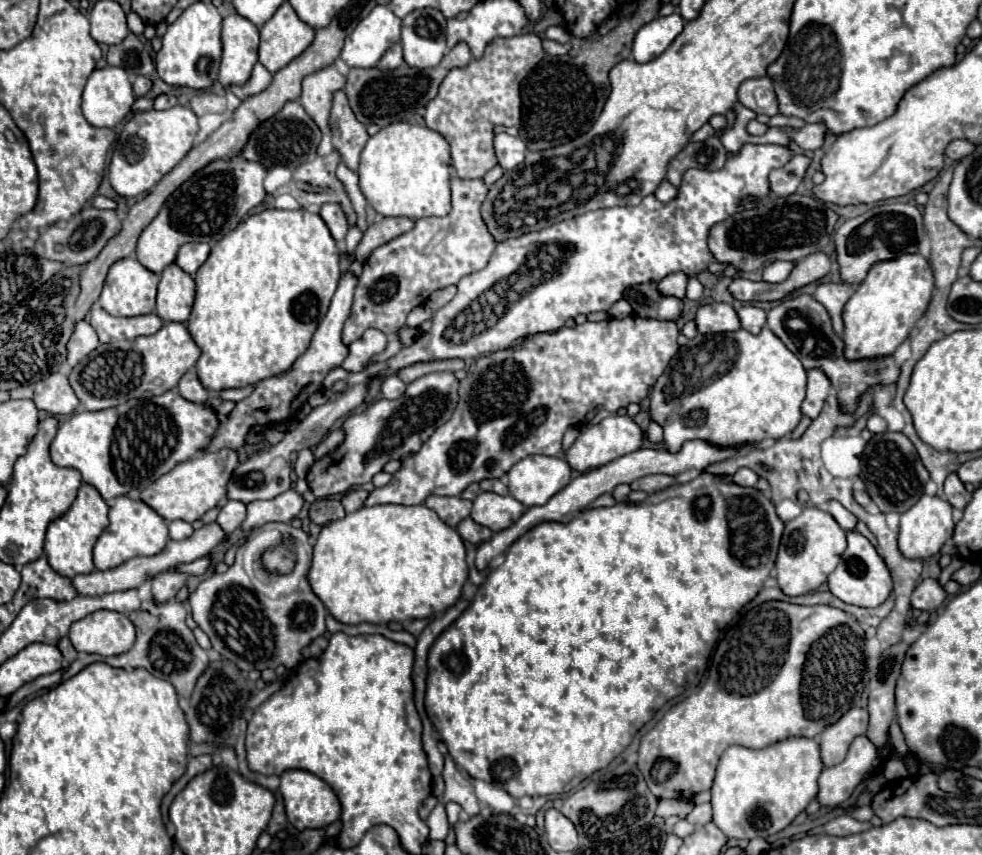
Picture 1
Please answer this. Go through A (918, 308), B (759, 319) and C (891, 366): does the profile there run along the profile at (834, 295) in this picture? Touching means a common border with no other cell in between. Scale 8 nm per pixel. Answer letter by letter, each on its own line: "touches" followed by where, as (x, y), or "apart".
A: touches (843, 309)
B: apart
C: touches (828, 313)

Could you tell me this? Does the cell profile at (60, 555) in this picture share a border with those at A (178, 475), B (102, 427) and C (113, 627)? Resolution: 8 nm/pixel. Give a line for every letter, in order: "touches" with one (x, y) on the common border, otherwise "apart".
A: apart
B: touches (97, 491)
C: apart

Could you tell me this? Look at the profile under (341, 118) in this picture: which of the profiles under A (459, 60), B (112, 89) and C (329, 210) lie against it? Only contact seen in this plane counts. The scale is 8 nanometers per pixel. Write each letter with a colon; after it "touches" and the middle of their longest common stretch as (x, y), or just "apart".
A: touches (352, 110)
B: apart
C: apart

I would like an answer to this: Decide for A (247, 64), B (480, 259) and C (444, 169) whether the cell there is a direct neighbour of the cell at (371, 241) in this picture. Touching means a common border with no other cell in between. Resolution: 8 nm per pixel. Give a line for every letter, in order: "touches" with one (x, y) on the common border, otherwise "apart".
A: apart
B: touches (389, 241)
C: touches (398, 216)

